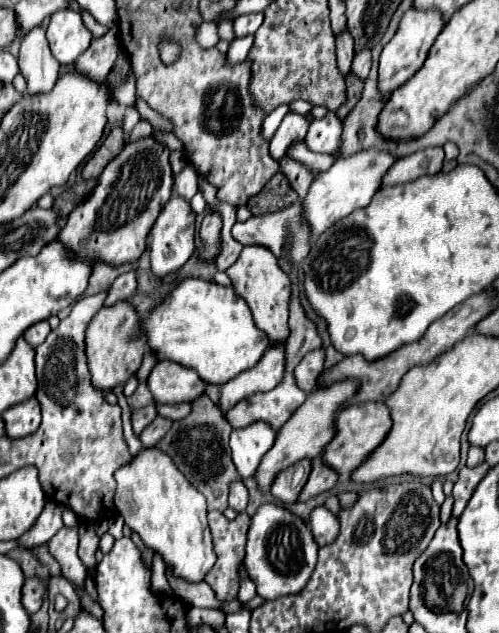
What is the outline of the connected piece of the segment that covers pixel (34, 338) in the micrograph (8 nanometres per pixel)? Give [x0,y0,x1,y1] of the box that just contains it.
[23,321,51,347]

